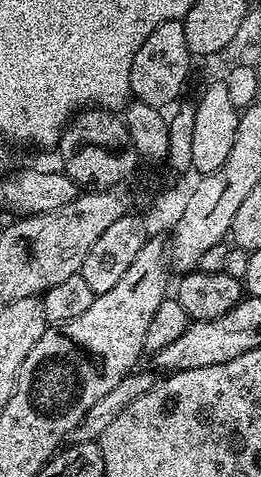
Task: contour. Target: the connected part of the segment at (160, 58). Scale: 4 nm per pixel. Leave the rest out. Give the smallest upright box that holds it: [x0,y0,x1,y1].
[130,20,194,111]

